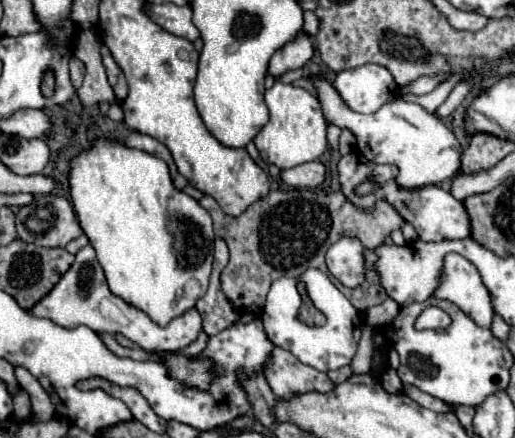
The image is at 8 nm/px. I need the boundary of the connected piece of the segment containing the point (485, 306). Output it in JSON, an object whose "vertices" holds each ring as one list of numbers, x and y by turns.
{"vertices":[[449,253,445,257,443,283,437,287,435,297,453,301,467,317,471,317,479,327,491,329,493,305,487,287,483,287,477,267,463,259,459,253]]}

